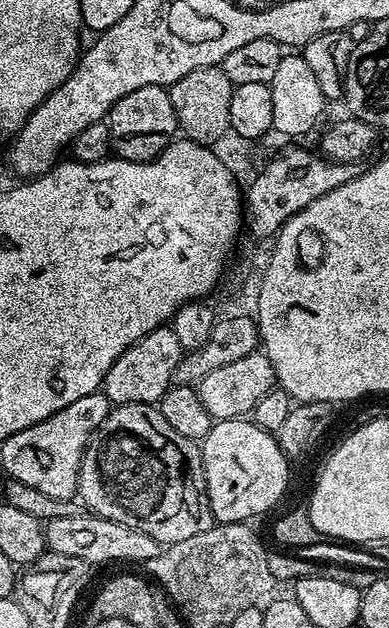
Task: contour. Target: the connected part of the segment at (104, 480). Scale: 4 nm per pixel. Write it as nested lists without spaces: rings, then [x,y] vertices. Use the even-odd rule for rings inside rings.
[[[129,403],[112,408],[105,423],[97,427],[87,450],[83,452],[77,497],[94,516],[133,527],[149,535],[163,547],[190,539],[216,524],[209,507],[202,448],[185,435],[173,431],[165,415],[161,415],[155,405]]]

